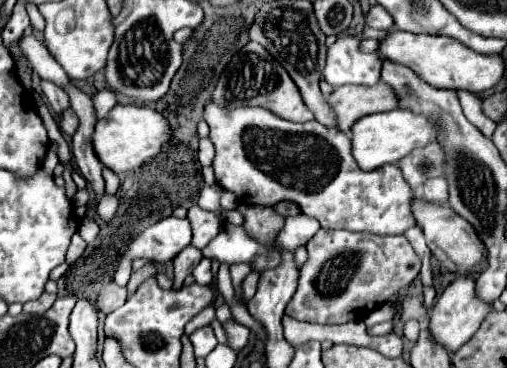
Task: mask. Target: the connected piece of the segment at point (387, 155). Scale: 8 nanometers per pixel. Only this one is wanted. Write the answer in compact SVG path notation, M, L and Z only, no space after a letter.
M394 109L384 113L366 115L352 127L352 155L360 169L372 171L384 163L398 163L416 147L426 147L438 137L438 123L424 115L416 115L406 109Z

